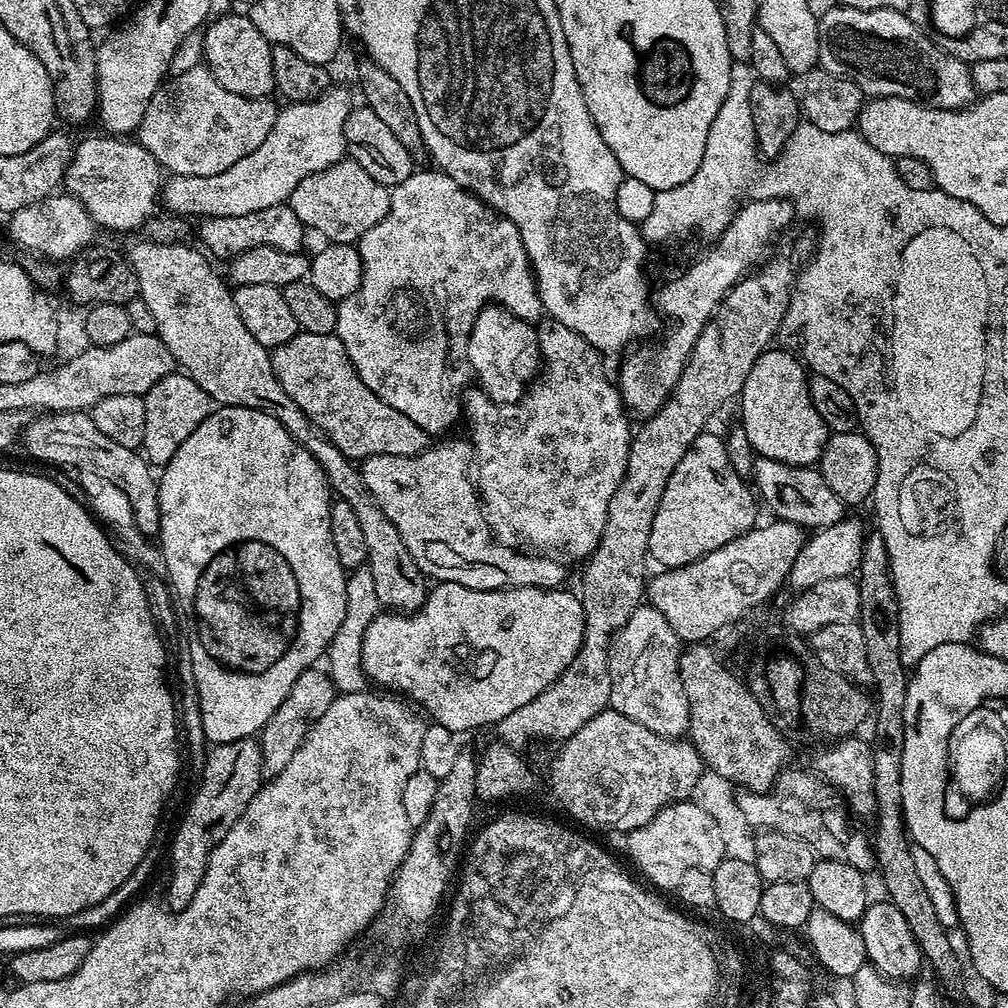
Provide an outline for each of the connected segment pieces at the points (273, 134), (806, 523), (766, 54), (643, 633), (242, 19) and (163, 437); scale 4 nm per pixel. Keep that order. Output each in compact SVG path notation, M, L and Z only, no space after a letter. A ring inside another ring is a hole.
M329 87L318 98L301 104L289 103L288 108L281 107L276 113L276 121L266 134L262 146L258 150L250 150L246 158L241 158L230 166L230 170L222 170L222 174L206 174L205 176L173 176L169 175L162 184L162 204L169 213L180 218L238 218L242 214L254 214L258 210L266 210L270 206L278 206L292 197L294 186L302 182L302 178L310 178L310 174L318 174L318 170L335 168L346 156L346 118L354 107L352 96L344 88Z
M756 456L750 480L763 507L765 504L777 520L794 522L805 530L817 530L832 526L846 516L845 504L840 501L838 494L834 494L834 490L830 490L830 486L826 486L826 478L822 478L819 467L803 468Z
M757 30L750 42L750 58L747 63L752 65L752 75L757 80L748 90L751 124L755 132L757 149L763 157L775 158L779 156L789 140L790 134L800 123L802 110L799 106L799 99L793 93L791 95L786 90L770 85L780 84L790 76L786 62L782 59L782 53L770 39L770 34ZM759 80L765 80L765 82L759 82Z
M641 606L630 614L630 622L622 628L612 640L610 658L611 698L609 707L616 712L626 715L638 726L646 726L646 730L654 730L659 736L680 738L688 731L690 706L686 702L686 690L682 690L680 677L680 653L682 641L674 630L670 630L670 622L658 614L658 610L651 606Z
M217 15L216 21L213 19L203 29L203 63L210 70L210 74L214 74L218 83L226 86L226 90L230 90L230 94L238 94L242 98L250 98L251 100L271 97L276 86L274 66L270 66L272 45L262 34L262 30L258 30L258 26L254 26L251 15L232 15Z
M173 370L162 382L154 382L150 390L144 395L144 405L146 406L146 438L142 445L143 455L149 464L153 466L163 466L174 458L178 446L198 430L198 426L214 410L214 402L194 382L194 378L185 376L183 371Z

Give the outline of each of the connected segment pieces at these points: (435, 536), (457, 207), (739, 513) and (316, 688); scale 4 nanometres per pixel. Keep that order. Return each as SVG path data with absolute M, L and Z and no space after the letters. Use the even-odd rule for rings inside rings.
M467 439L448 440L445 444L433 443L425 452L419 452L416 456L371 456L359 465L366 490L382 514L386 514L386 518L398 526L398 534L402 534L406 550L410 550L425 577L436 582L458 582L478 590L561 587L565 583L564 568L558 561L552 560L556 558L546 554L529 554L527 551L515 552L504 544L492 544L492 532L488 529L489 517L482 507L477 485L470 475L473 468L474 453Z
M414 170L410 178L406 178L406 182L391 189L392 197L387 214L377 224L372 224L370 230L366 230L366 234L360 237L358 251L364 267L364 277L358 290L354 290L354 294L350 294L336 304L336 331L334 334L340 339L342 346L346 346L346 354L354 370L358 370L358 378L362 378L362 382L366 382L366 386L370 386L370 390L374 390L374 394L382 398L382 402L394 406L398 414L406 414L406 418L410 418L414 426L422 426L422 430L436 434L436 432L446 431L456 419L458 421L461 419L462 393L466 387L466 381L460 376L452 376L452 367L459 360L461 363L465 359L468 350L468 335L474 326L474 318L478 318L484 305L499 304L502 308L509 308L518 318L529 322L539 321L544 307L536 289L536 275L532 273L532 263L528 260L526 246L522 246L520 231L514 226L514 222L501 216L483 200L478 199L474 193L467 192L462 185L454 182L454 178L450 178L445 172L431 171Z
M706 430L694 438L694 446L686 450L674 474L670 474L662 502L658 502L658 514L654 514L648 547L651 559L665 569L686 566L757 527L757 497L749 481L731 466L727 450L721 437L719 440L712 430Z
M320 666L308 668L298 678L298 682L294 682L294 686L290 686L290 694L286 694L282 706L278 706L278 710L274 710L274 714L270 714L266 726L261 728L258 733L262 762L265 773L269 777L278 775L289 764L290 758L294 758L294 750L298 750L298 746L302 746L302 742L308 731L314 726L314 722L318 722L318 718L322 718L322 714L326 714L326 710L330 710L337 695L331 676Z

